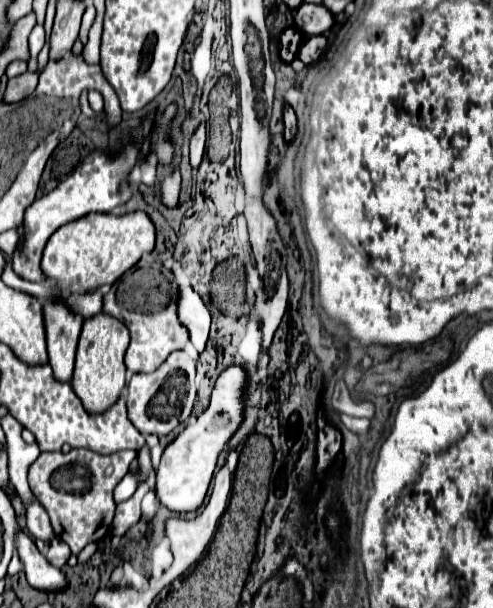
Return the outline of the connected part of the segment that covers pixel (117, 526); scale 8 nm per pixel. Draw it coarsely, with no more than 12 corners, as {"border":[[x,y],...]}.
{"border":[[146,485],[116,507],[112,535],[124,535],[142,517]]}

